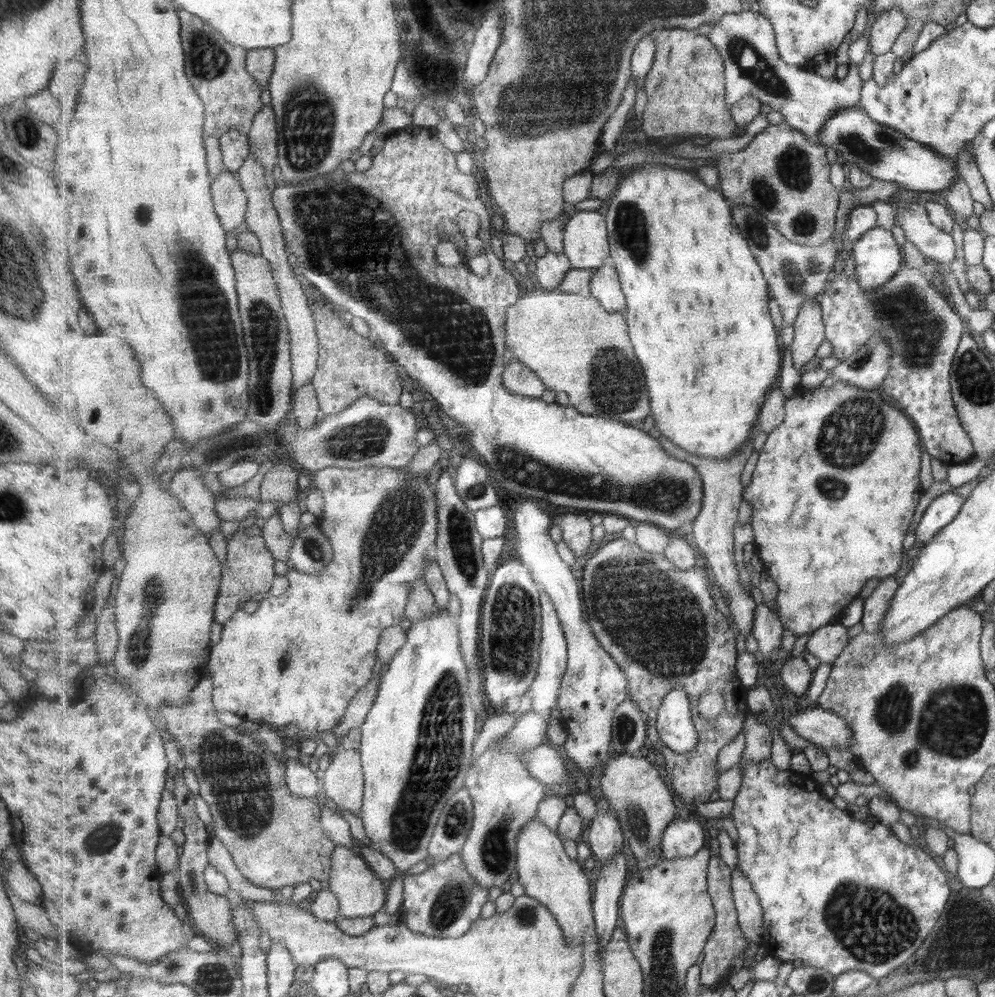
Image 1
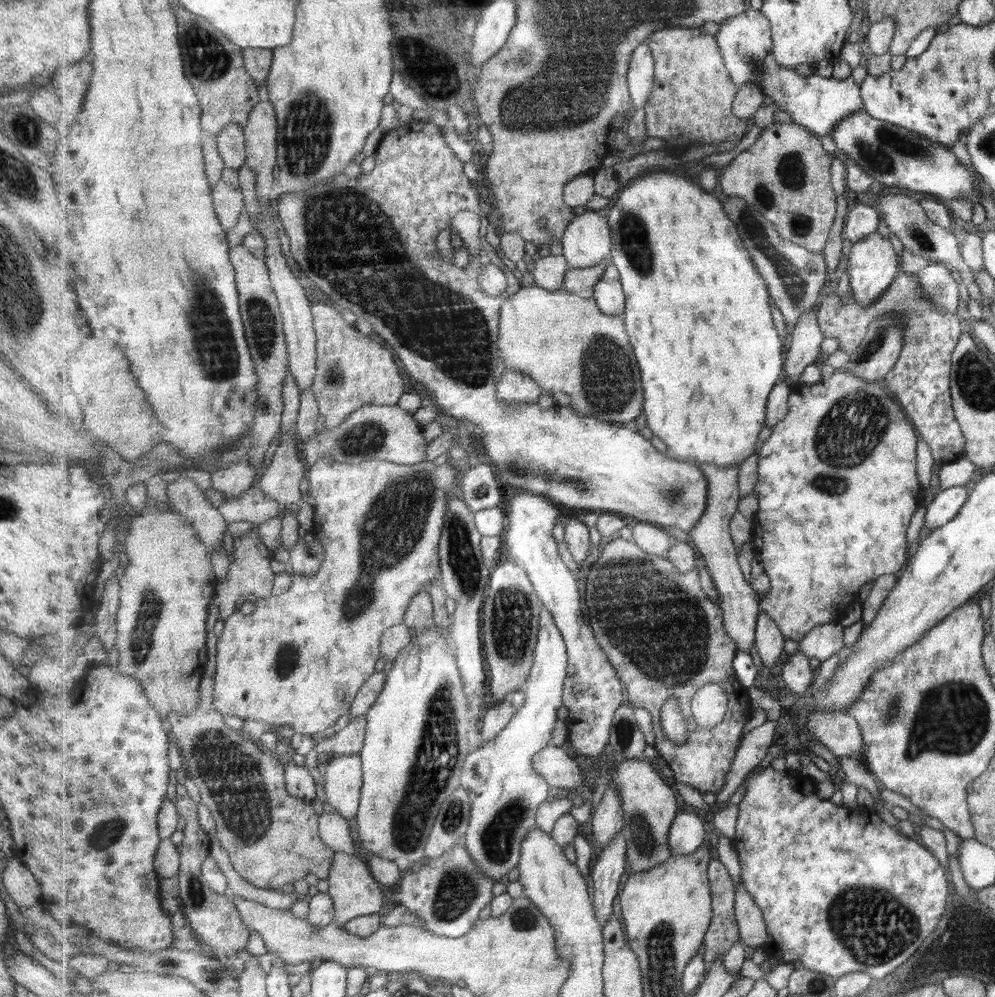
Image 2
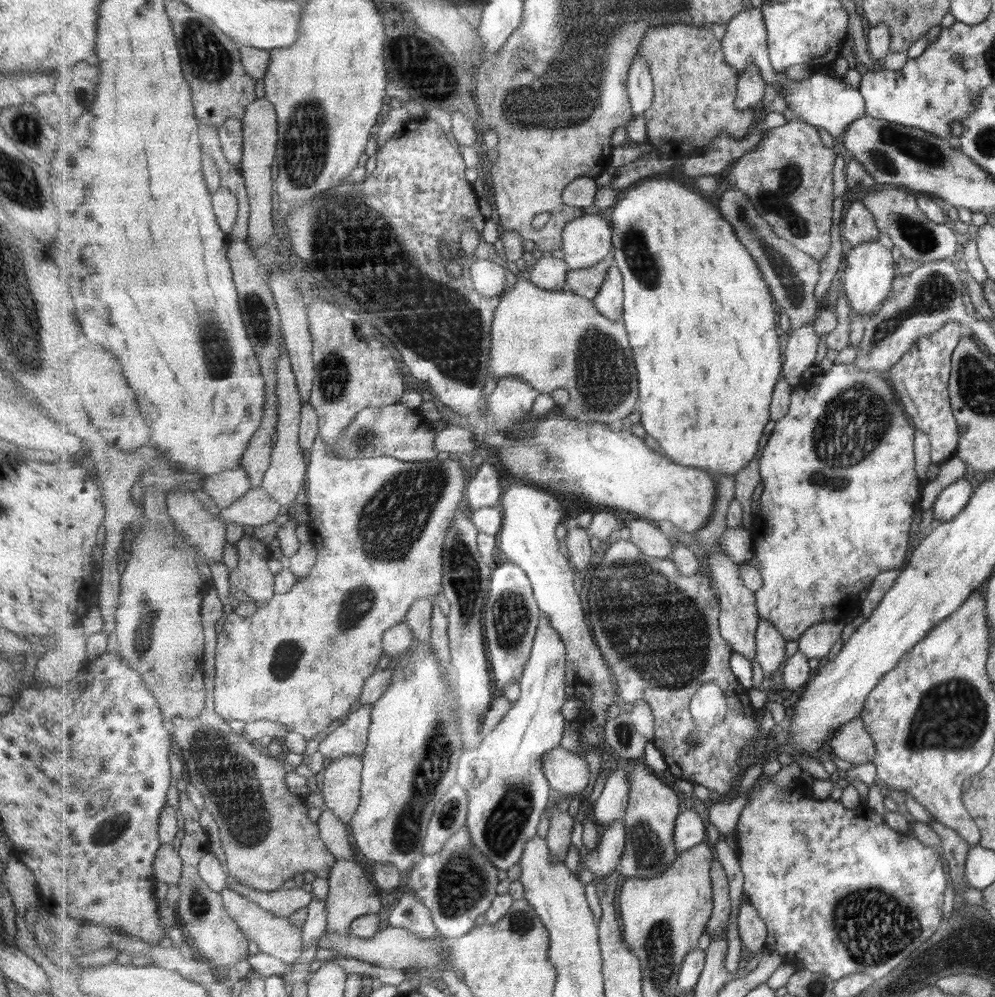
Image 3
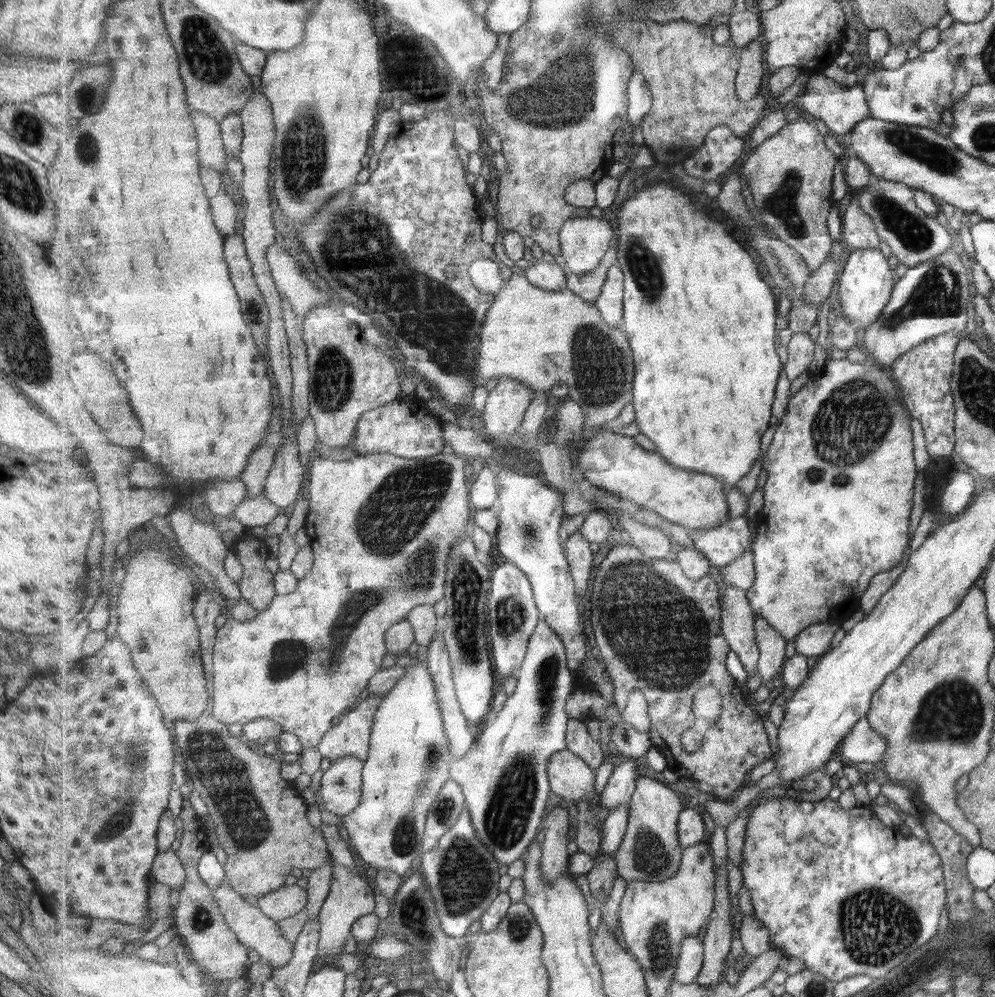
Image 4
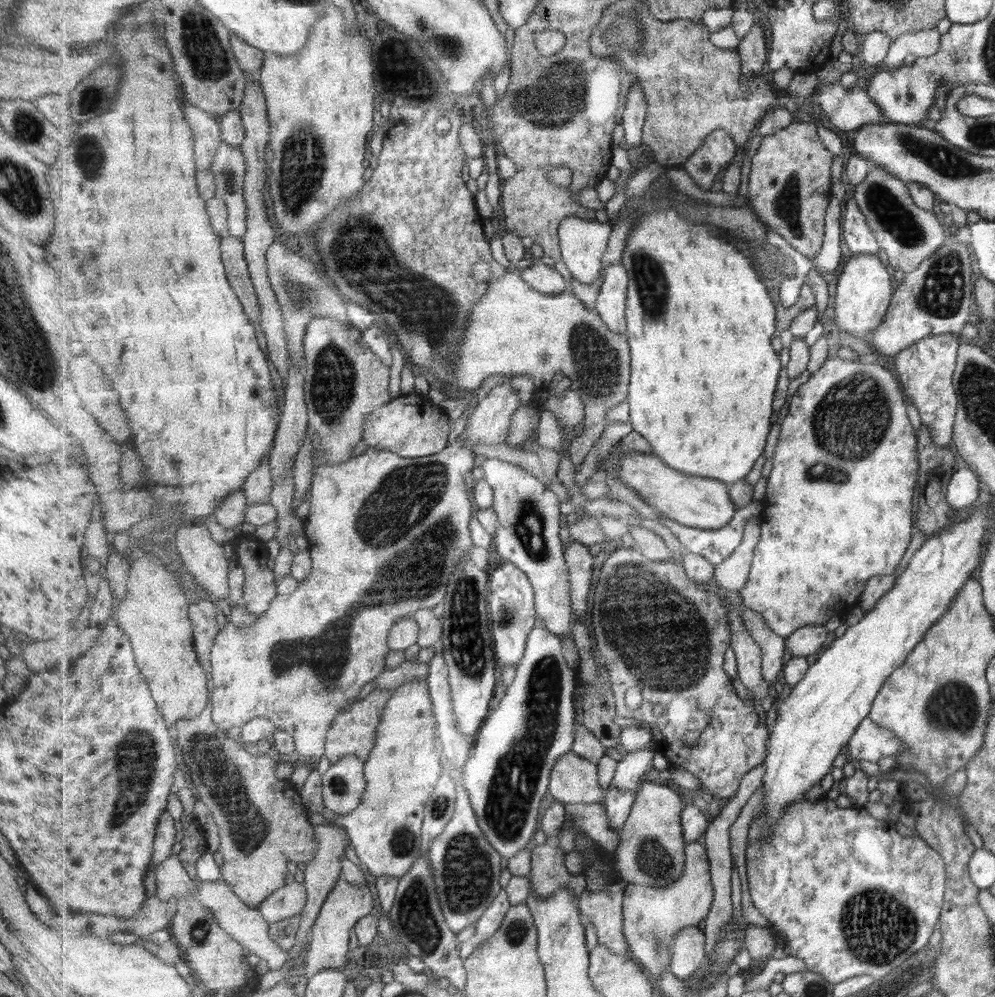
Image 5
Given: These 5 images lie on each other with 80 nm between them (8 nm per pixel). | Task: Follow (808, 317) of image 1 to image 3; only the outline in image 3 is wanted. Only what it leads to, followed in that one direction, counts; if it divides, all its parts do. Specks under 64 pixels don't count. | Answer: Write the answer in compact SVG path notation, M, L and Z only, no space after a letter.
M813 325L792 330L787 339L784 364L785 379L791 386L801 384L803 373L814 365L821 342L819 337Z

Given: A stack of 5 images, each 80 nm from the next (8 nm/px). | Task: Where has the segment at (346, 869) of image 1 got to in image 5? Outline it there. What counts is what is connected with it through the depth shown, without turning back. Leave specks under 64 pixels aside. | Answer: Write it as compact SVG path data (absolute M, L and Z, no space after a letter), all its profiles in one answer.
M344 876L337 881L333 887L332 893L329 894L325 905L322 906L320 915L314 926L313 938L309 943L309 956L306 960L306 969L304 976L309 980L315 974L327 969L343 969L350 963L353 955L351 951L351 938L356 924L373 912L375 900L373 900L373 892L369 890L367 885L352 885Z

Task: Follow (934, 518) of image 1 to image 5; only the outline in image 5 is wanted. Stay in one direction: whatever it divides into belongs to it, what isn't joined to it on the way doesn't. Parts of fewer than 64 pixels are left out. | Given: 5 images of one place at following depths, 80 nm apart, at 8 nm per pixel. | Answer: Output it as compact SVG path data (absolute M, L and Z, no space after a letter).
M960 464L958 469L949 478L945 502L951 508L963 508L969 506L971 502L976 502L979 490L979 478L975 471L964 464Z

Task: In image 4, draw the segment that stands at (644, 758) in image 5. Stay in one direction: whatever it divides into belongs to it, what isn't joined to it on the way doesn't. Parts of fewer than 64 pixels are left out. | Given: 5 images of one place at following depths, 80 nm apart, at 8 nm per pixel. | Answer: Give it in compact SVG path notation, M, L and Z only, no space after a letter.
M633 760L622 763L613 769L605 789L600 795L600 805L609 811L618 806L628 806L636 791L637 764Z

